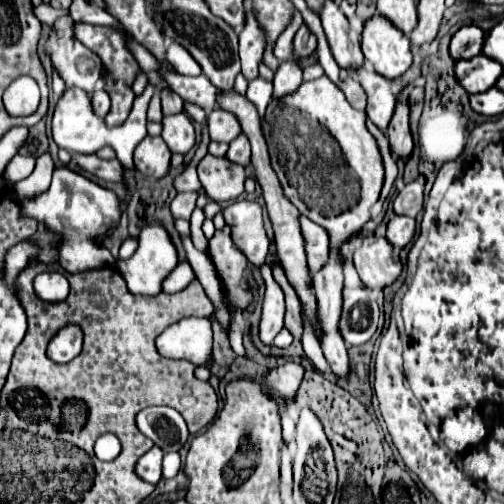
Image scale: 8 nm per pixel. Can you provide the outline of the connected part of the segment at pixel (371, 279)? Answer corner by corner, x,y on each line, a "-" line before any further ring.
368,236
354,250
354,266
368,288
390,286
402,272
402,262
384,236

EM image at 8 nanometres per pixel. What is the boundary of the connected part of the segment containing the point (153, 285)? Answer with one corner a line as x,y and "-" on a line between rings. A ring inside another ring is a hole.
152,222
140,232
140,236
138,236
138,250
134,252
134,256
130,260
126,260
126,262
118,262
118,270
124,276
124,280
128,284
128,290
132,294
156,296
156,294
162,292
162,282
168,278
168,274
174,270
176,264
178,264
176,248
170,242
168,232
158,222

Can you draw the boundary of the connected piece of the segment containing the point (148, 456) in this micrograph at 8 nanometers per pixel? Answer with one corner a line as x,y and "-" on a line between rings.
158,446
150,448
144,456
140,456
140,460
136,462
136,474
150,484
160,482
160,478
162,478
162,450

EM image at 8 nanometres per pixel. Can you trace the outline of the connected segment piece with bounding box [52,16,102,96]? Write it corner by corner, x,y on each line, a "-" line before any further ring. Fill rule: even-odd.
62,16
54,24
54,30
60,30
62,38
58,42
58,48
52,52
52,64
60,78
66,82
66,88
80,88
90,96
102,74
102,62
84,44
68,38
68,30
72,28
72,24
74,20
70,16

